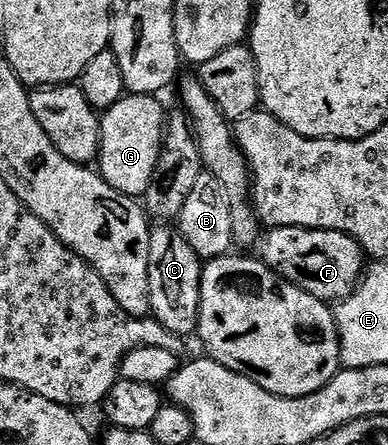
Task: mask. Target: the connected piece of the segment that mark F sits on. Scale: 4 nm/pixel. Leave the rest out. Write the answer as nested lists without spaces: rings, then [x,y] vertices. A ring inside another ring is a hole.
[[[273,226],[259,239],[258,254],[275,274],[329,304],[349,298],[366,269],[364,249],[350,236],[333,230]]]

